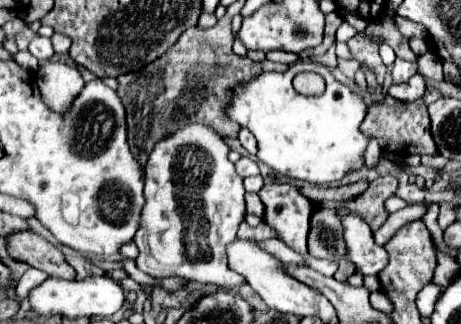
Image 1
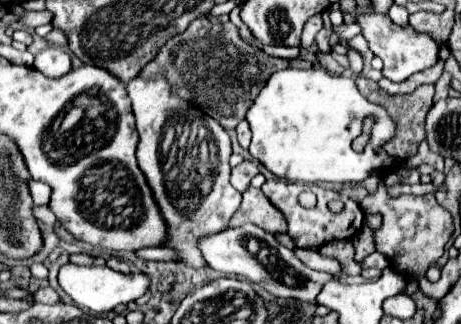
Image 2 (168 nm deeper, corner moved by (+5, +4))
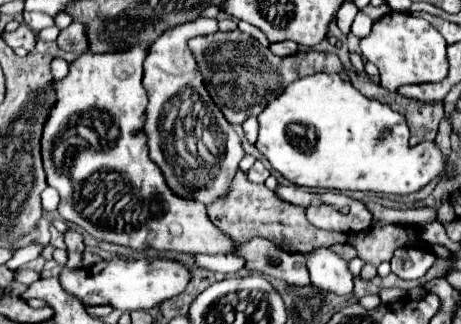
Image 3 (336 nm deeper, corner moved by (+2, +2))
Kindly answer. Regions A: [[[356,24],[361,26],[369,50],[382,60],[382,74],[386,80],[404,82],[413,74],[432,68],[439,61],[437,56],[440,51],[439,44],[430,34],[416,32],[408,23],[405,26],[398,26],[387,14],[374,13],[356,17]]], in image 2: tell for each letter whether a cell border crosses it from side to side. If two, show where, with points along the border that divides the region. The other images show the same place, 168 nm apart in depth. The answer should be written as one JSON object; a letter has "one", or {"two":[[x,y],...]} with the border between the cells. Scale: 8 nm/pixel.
{"A":"one"}

